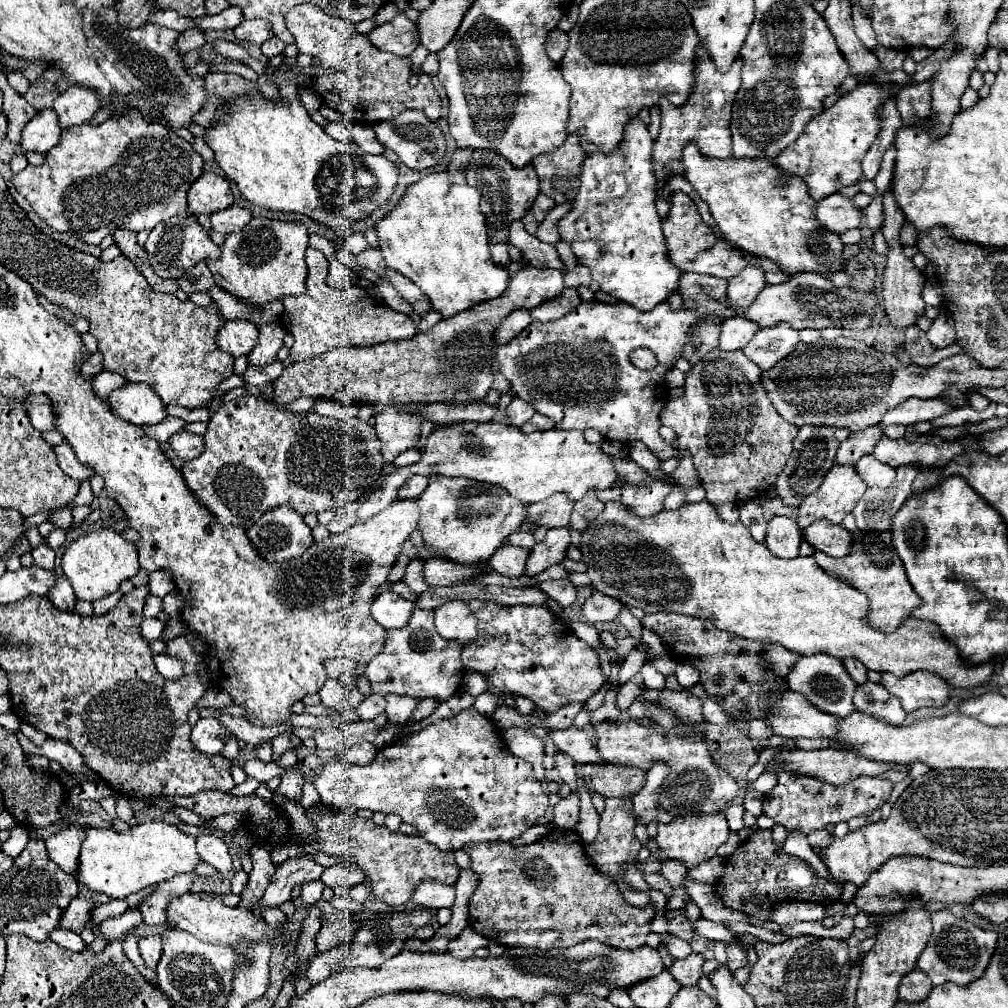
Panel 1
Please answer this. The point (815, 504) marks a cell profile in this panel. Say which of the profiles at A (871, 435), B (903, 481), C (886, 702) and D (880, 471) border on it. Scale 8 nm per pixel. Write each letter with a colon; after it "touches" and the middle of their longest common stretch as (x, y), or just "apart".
A: touches (845, 463)
B: touches (860, 499)
C: apart
D: touches (860, 476)

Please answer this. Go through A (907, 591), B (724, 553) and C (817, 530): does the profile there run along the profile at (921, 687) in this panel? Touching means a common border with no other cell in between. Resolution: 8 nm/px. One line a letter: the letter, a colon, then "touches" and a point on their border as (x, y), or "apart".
A: apart
B: touches (915, 671)
C: apart

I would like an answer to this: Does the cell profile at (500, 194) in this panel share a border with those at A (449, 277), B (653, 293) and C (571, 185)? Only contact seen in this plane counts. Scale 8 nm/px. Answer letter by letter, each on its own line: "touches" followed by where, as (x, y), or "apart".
A: touches (480, 196)
B: apart
C: touches (537, 177)

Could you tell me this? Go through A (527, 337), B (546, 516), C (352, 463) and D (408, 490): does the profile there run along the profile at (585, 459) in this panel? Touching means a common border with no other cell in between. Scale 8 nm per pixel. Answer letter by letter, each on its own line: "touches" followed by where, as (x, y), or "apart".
A: touches (568, 430)
B: touches (552, 494)
C: touches (372, 489)
D: touches (408, 478)

